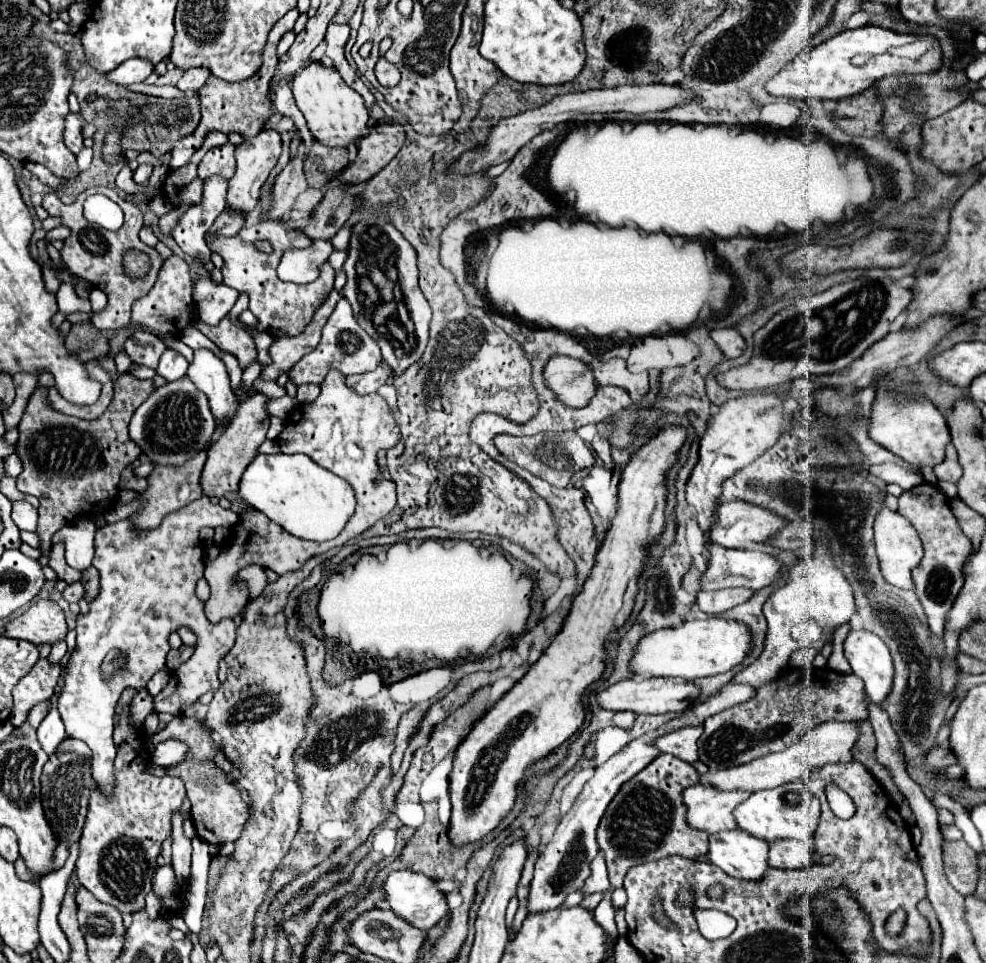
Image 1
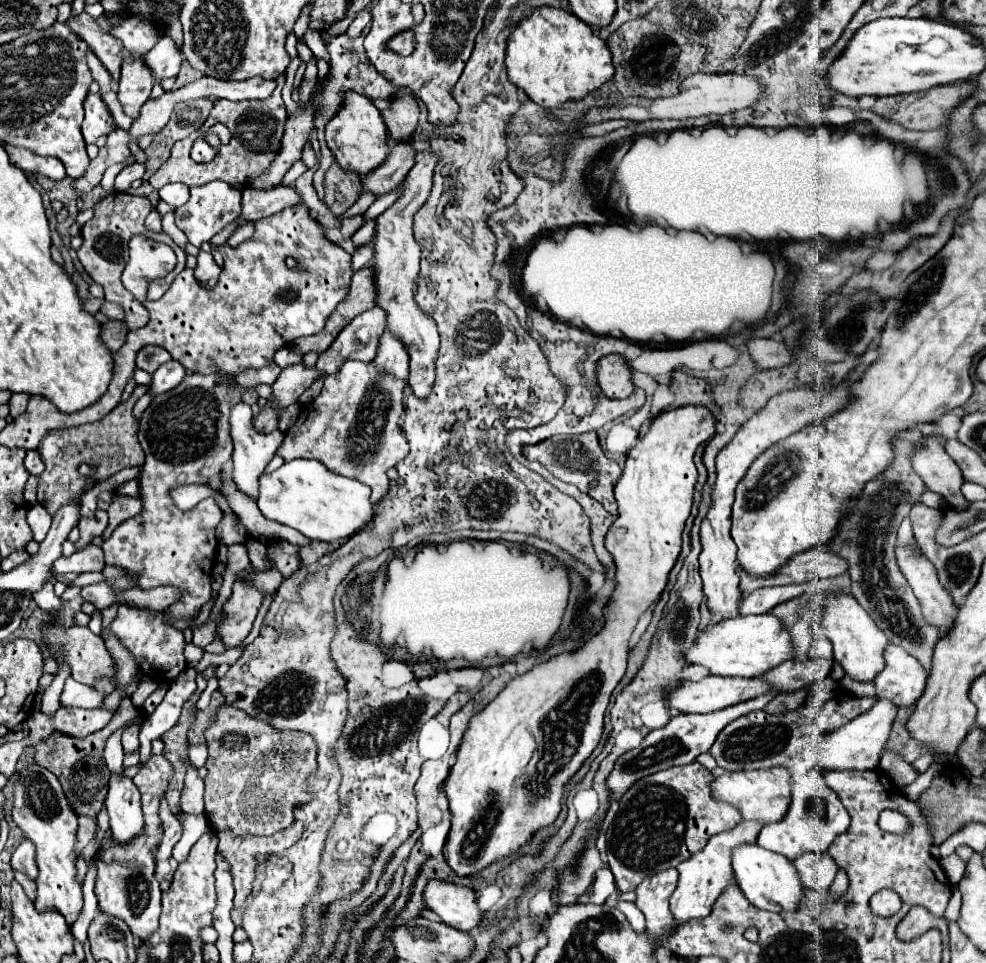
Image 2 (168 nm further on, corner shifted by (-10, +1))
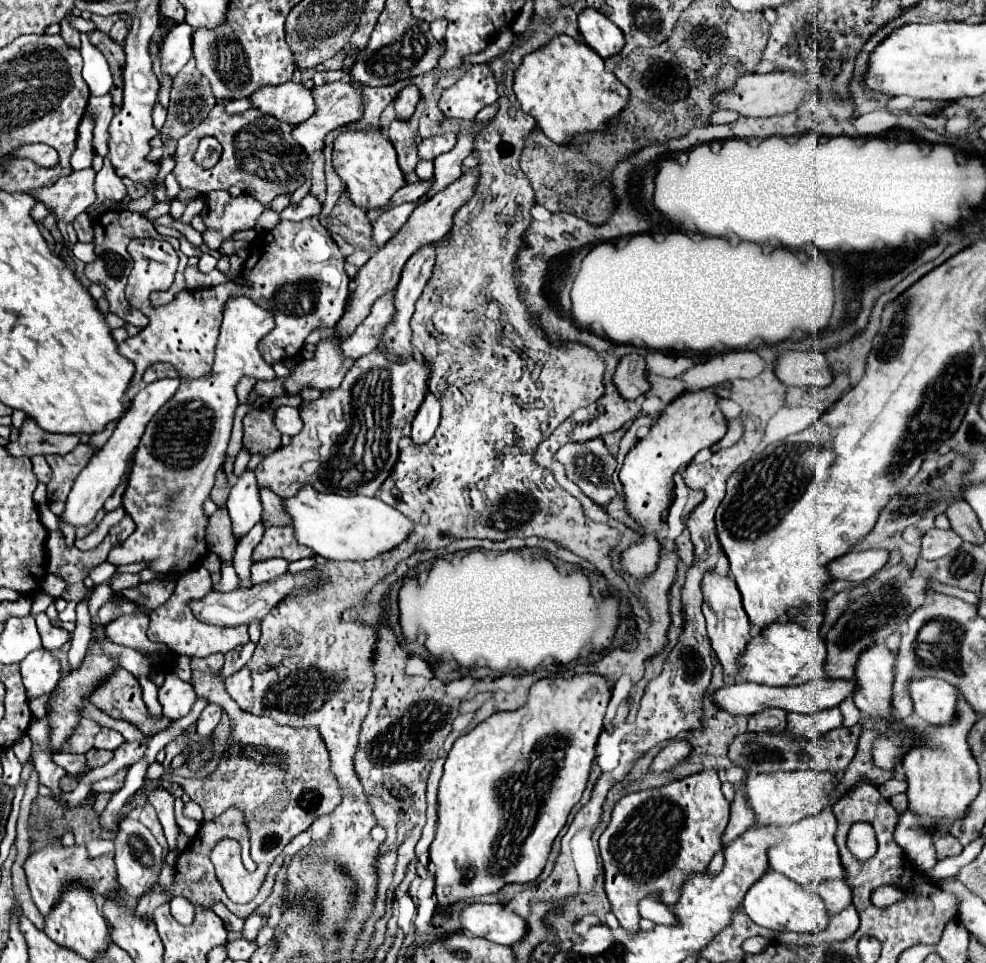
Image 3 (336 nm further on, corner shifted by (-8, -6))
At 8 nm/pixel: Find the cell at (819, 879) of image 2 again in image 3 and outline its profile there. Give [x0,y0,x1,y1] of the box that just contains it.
[812,880,852,914]

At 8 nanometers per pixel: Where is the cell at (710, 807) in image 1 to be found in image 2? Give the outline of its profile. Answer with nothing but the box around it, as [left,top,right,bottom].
[710,767,790,823]

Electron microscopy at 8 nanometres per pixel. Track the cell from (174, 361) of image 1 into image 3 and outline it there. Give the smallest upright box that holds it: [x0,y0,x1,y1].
[60,378,180,526]

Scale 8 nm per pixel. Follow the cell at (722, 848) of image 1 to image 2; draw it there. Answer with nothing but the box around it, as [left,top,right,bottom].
[732,843,804,911]

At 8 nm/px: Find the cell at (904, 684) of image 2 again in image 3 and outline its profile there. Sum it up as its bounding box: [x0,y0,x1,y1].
[912,678,958,726]

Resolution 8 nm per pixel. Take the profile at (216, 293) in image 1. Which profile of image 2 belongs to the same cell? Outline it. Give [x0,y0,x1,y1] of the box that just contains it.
[194,251,222,289]

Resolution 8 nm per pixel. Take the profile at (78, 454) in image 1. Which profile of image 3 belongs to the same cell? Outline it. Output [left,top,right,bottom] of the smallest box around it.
[46,444,94,502]

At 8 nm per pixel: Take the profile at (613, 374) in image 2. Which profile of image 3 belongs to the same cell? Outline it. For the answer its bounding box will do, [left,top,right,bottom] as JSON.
[614,354,650,400]

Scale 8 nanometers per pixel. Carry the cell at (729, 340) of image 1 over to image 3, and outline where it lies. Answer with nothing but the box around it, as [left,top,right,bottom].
[776,352,832,388]

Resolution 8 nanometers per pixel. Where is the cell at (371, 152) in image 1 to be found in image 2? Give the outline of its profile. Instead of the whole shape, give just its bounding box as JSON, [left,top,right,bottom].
[382,93,418,143]

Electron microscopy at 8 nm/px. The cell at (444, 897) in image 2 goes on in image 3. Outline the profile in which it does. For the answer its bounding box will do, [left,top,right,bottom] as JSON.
[460,904,528,946]

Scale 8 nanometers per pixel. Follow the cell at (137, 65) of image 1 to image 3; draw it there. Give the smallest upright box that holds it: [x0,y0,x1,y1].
[160,24,192,78]

